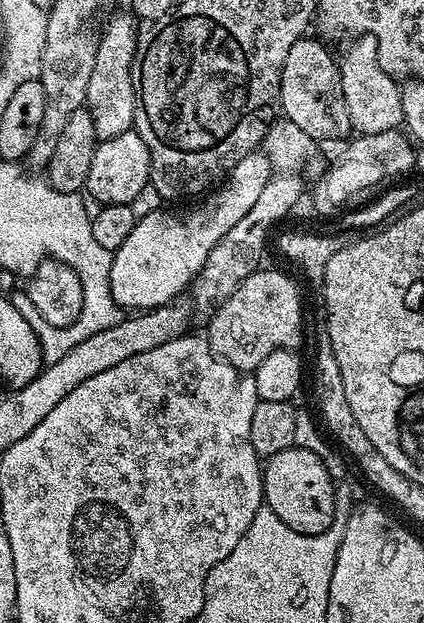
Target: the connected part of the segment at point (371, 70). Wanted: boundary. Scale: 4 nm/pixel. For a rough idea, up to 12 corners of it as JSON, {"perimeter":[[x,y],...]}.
{"perimeter":[[357,35],[337,70],[353,133],[403,122],[402,86]]}

